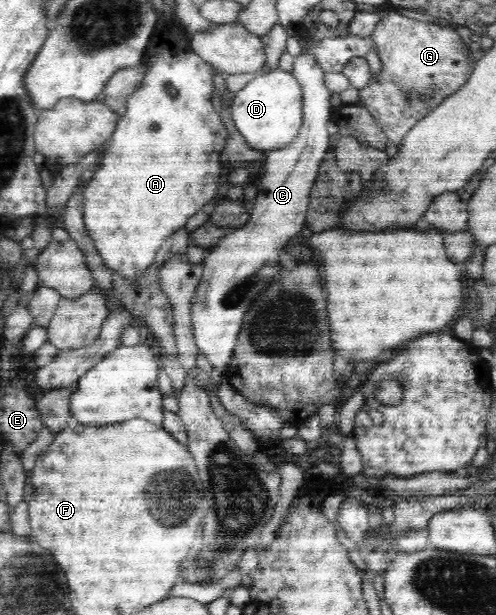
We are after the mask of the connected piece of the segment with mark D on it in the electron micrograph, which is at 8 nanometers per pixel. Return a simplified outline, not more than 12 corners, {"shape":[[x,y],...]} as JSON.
{"shape":[[258,73],[228,111],[247,146],[287,147],[303,122],[299,81]]}

